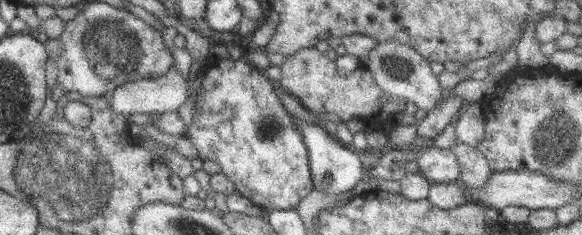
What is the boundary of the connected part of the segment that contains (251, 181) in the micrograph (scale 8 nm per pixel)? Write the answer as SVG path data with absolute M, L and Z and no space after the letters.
M210 59L208 71L197 88L196 110L186 138L197 149L200 160L209 159L220 166L242 197L250 200L256 209L292 210L313 188L309 170L308 150L302 143L294 118L280 104L274 93L275 83L264 77L261 70L245 62L245 59Z

